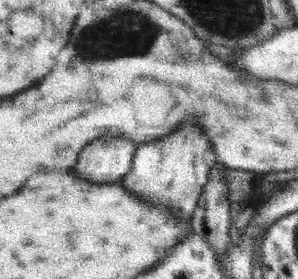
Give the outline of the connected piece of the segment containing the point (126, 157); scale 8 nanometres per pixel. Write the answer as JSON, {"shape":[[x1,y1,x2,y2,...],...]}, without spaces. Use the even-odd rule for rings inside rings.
{"shape":[[101,137,79,152,73,170,79,178,95,185,115,184,131,170,137,146,126,137]]}

